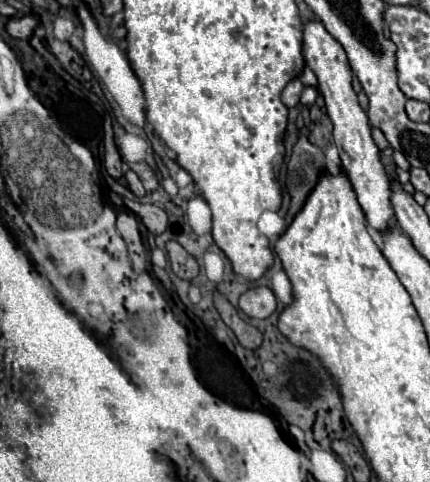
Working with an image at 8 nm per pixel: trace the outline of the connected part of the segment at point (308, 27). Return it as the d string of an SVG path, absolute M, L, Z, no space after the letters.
M310 19L304 23L304 59L306 65L316 73L320 91L326 99L328 115L334 123L334 143L340 151L342 169L348 173L358 201L366 213L366 221L376 231L388 231L398 225L392 205L392 181L388 179L386 167L380 159L380 149L372 139L372 129L366 111L360 107L358 97L352 89L352 69L344 47L326 31L320 19Z

